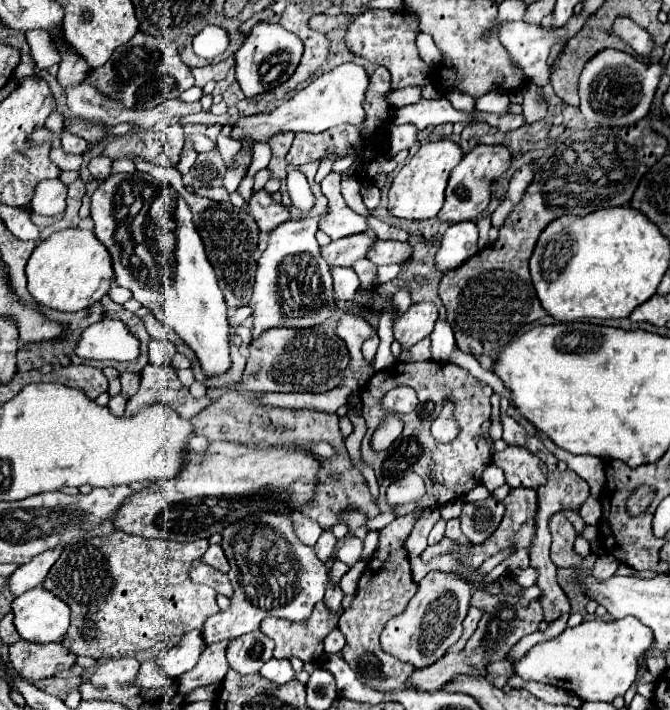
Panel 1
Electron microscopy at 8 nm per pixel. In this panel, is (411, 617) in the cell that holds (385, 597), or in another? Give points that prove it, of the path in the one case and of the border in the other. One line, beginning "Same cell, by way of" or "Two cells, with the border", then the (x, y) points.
Two cells, with the border (380, 643), (380, 636), (387, 621), (400, 615), (407, 608), (407, 603), (417, 592), (418, 584)

